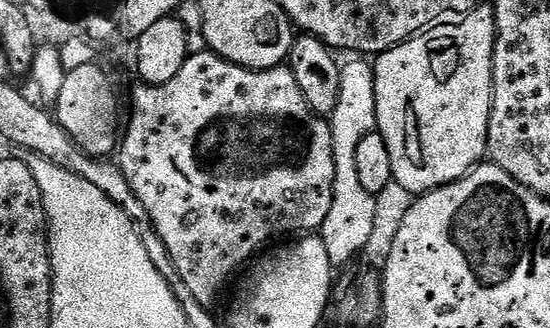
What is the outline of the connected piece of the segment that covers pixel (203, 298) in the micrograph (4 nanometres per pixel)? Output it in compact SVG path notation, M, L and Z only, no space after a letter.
M212 51L190 54L186 63L181 67L181 71L177 71L177 75L173 79L169 79L169 83L160 85L139 83L139 86L132 91L131 118L128 121L126 118L125 121L125 136L117 149L117 164L119 170L125 175L125 179L129 179L129 187L133 187L133 195L137 195L137 199L141 199L141 207L145 207L147 220L153 223L155 233L161 239L161 243L165 243L165 247L169 251L169 259L173 259L173 267L177 271L181 283L185 283L189 295L193 295L193 299L197 299L197 303L208 307L215 307L219 296L223 293L223 288L230 283L231 276L243 264L246 266L256 254L270 246L267 244L270 243L271 237L283 237L286 233L314 234L316 231L322 230L325 215L329 215L329 207L333 207L333 135L331 127L324 118L311 110L305 95L301 95L301 87L297 87L297 79L293 79L290 68L246 69L226 61Z

